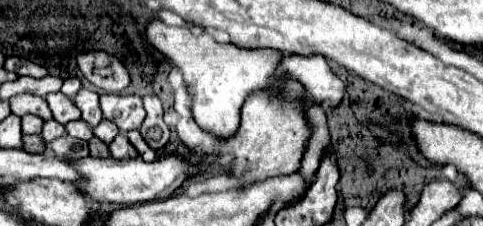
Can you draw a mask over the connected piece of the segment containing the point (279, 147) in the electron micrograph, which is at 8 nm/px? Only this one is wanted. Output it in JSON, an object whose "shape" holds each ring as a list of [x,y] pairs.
{"shape":[[[181,86],[175,92],[175,112],[179,114],[177,122],[177,134],[181,142],[193,152],[201,154],[203,158],[215,158],[223,154],[231,154],[231,176],[235,176],[241,182],[241,188],[247,184],[253,184],[257,180],[273,178],[273,176],[289,176],[299,170],[299,162],[305,150],[305,142],[309,140],[309,126],[301,112],[301,108],[293,102],[279,102],[269,94],[251,94],[245,100],[245,106],[241,110],[241,126],[237,134],[229,140],[217,140],[213,134],[207,134],[201,130],[193,116],[191,116],[191,96],[185,86]]]}

